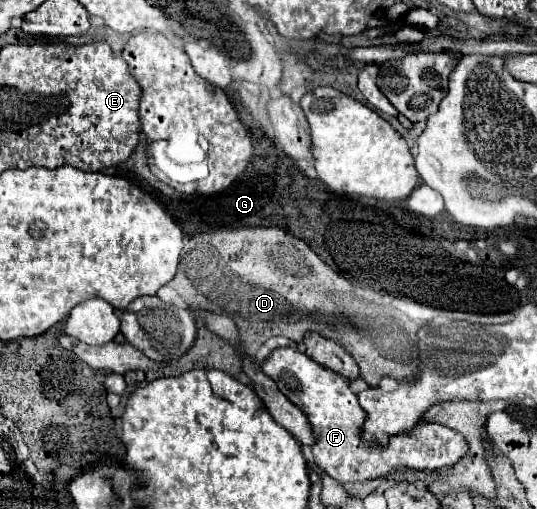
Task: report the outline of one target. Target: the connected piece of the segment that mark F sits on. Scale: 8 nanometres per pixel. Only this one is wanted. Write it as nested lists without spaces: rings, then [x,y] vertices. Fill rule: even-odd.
[[[277,348],[269,354],[263,364],[263,372],[273,378],[279,390],[295,404],[307,420],[311,422],[311,432],[315,434],[315,444],[311,452],[315,462],[337,482],[367,482],[375,478],[385,478],[397,470],[439,470],[443,466],[453,466],[469,452],[469,444],[457,430],[445,424],[419,422],[403,434],[391,436],[391,446],[387,450],[375,450],[375,446],[363,446],[359,438],[359,426],[365,424],[367,414],[359,408],[359,398],[351,390],[351,384],[341,374],[315,364],[305,352],[295,348]]]

